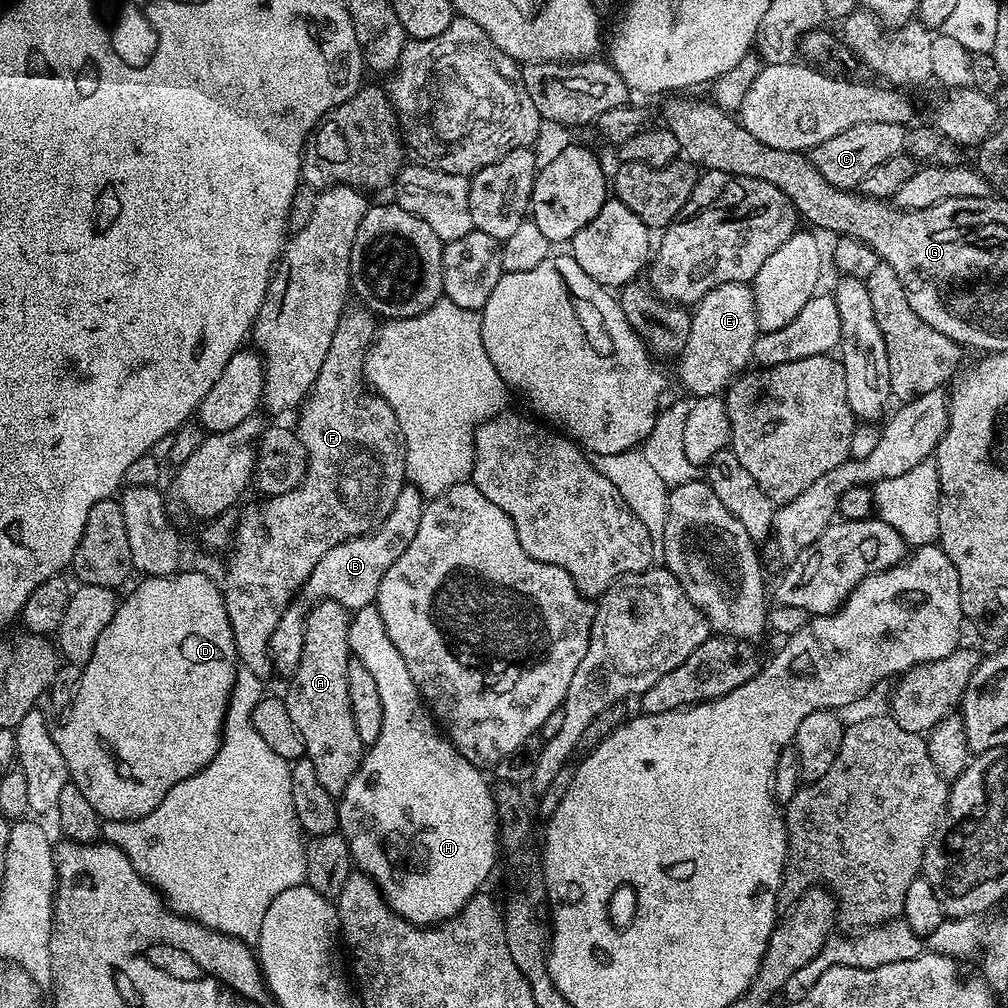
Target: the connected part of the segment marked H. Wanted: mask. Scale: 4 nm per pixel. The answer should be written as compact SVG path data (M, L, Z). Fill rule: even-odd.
M375 604L355 609L351 613L351 617L348 645L353 657L360 660L366 666L366 670L370 670L370 676L374 678L374 684L378 686L378 698L382 702L382 730L376 741L367 745L364 761L358 766L356 773L348 779L344 793L338 798L338 818L340 819L338 831L341 836L346 838L346 842L350 846L353 865L376 882L380 893L384 895L384 901L403 920L421 926L435 926L458 915L466 906L466 902L470 902L470 898L485 887L484 883L487 882L488 875L496 868L496 860L498 864L498 857L501 855L500 823L496 813L494 788L491 783L488 785L487 778L480 773L483 771L477 765L471 764L438 727L431 711L424 703L424 698L421 696L414 678L410 678L410 670L406 670L406 661L402 659L402 654L398 654L398 646L394 646L394 642L390 642L390 634L386 634L386 622L382 622L382 614L377 610Z

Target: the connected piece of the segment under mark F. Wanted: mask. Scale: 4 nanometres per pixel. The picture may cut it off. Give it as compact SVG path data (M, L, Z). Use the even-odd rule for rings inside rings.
M348 310L341 316L334 334L334 342L330 342L330 350L326 350L326 362L322 362L322 370L318 374L315 384L312 385L311 392L308 393L302 407L299 409L300 426L298 426L298 433L302 446L305 447L308 455L308 469L305 471L301 484L296 489L290 490L289 493L267 497L264 500L265 504L256 504L253 508L246 509L244 517L240 521L237 519L234 524L234 539L230 544L232 557L228 560L228 573L225 574L224 580L222 579L224 605L226 606L226 614L230 618L230 626L234 634L239 663L243 667L254 670L254 674L258 674L262 678L268 678L268 675L273 675L274 672L272 657L268 654L268 639L274 634L274 630L278 626L278 618L282 618L282 614L288 609L288 605L293 603L295 596L292 595L295 592L297 595L303 589L304 583L310 578L318 558L322 558L322 554L326 554L326 550L330 550L347 540L352 540L356 536L367 536L373 528L379 526L388 517L390 510L394 510L394 506L398 502L398 494L403 490L406 483L404 475L404 439L400 437L398 418L394 414L392 407L381 396L377 396L375 392L366 387L364 379L364 353L367 352L368 346L372 342L372 337L378 331L378 320L373 313L367 310L359 311L352 312L352 310Z

